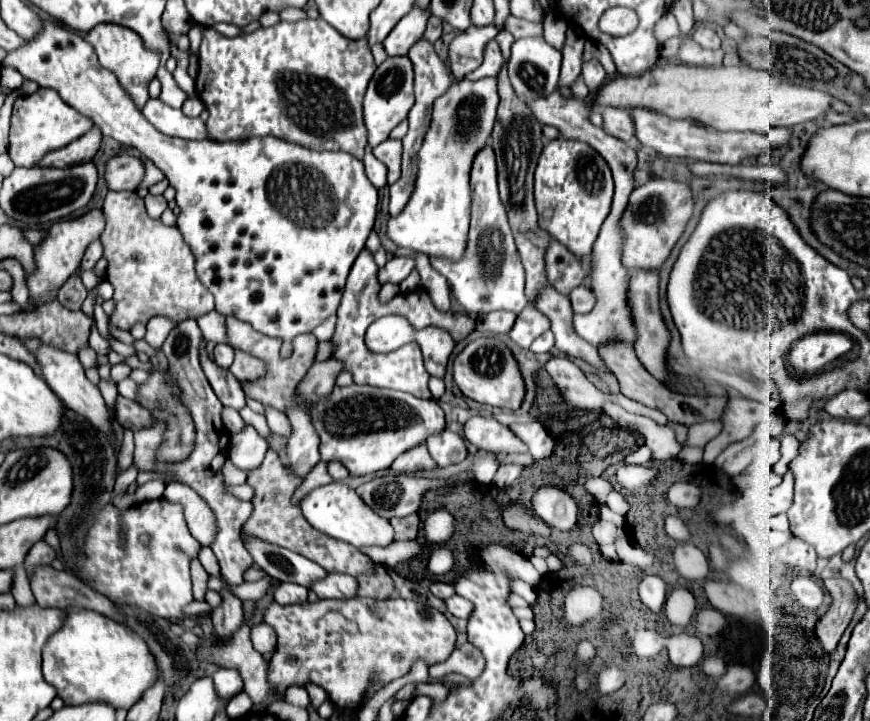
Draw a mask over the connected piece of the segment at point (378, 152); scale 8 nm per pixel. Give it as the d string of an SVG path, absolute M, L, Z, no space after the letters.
M387 139L381 145L377 145L373 149L373 155L387 165L389 175L387 175L387 185L393 185L399 175L401 175L401 141L395 139Z

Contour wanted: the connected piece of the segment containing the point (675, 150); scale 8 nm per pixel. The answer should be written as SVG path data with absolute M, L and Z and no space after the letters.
M633 107L631 117L635 123L635 137L641 145L653 147L657 153L661 153L665 157L687 157L687 159L699 159L699 161L709 161L709 163L725 163L725 165L733 165L733 163L739 165L745 157L759 157L771 145L773 147L787 145L793 137L793 131L785 129L785 127L771 129L769 133L763 133L763 135L735 133L735 131L723 133L713 127L705 127L699 121L671 119L671 117L665 117L663 113L657 113L657 111L645 109L645 107Z

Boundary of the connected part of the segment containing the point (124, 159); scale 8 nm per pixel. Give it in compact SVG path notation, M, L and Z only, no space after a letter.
M127 153L115 155L105 163L105 183L109 191L135 191L143 179L143 161Z

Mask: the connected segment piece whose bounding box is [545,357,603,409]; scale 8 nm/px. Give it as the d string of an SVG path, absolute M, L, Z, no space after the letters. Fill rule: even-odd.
M553 357L545 365L547 373L553 377L555 385L561 389L565 399L569 399L575 407L585 409L599 409L603 403L603 395L585 381L581 369L567 357Z

